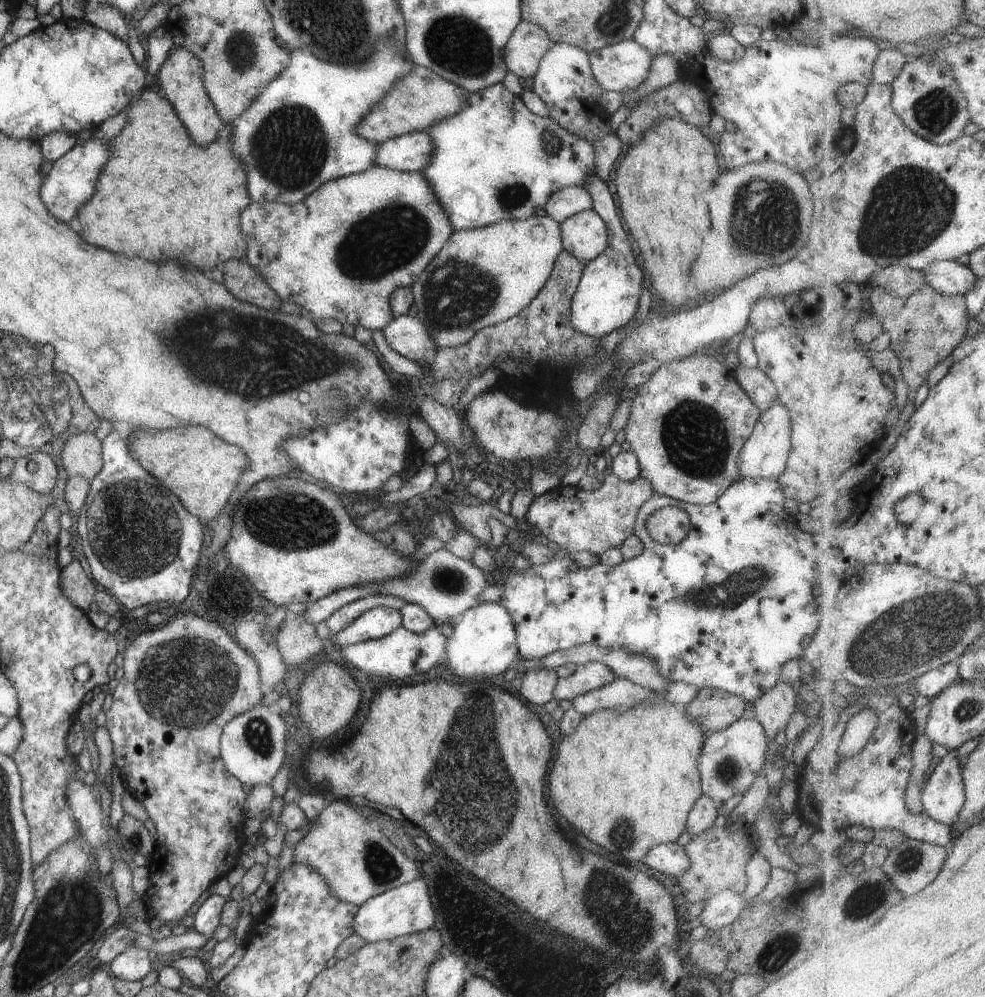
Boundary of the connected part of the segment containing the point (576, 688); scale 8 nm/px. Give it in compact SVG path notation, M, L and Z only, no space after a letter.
M589 661L577 665L570 676L558 678L552 698L559 701L572 699L577 695L609 684L615 677L614 672L608 666L597 661Z

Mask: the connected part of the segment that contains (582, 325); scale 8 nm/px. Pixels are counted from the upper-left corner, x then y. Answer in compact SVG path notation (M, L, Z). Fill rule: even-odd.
M589 175L583 188L589 193L592 200L592 209L605 223L608 241L603 252L584 264L575 292L569 303L569 320L571 326L585 336L600 339L616 328L623 327L634 316L637 308L637 300L641 292L643 272L640 265L635 263L629 236L621 226L619 216L615 212L615 206L606 182L597 175Z

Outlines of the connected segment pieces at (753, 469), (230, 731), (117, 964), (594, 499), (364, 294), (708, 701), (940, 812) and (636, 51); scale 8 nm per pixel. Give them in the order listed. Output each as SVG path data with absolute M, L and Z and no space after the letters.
M773 403L755 421L753 430L738 454L738 480L771 479L775 481L784 469L790 451L789 411L781 403Z
M263 704L255 705L248 711L234 716L223 725L220 734L220 757L225 770L237 778L240 783L253 786L270 784L271 779L284 762L285 738L287 734L287 717L272 713Z
M129 947L109 963L109 974L113 979L140 981L150 971L147 950Z
M611 473L601 477L600 483L601 486L593 493L579 492L577 488L562 485L543 493L533 499L523 520L569 554L586 550L600 555L607 549L619 548L632 535L637 509L653 494L652 488L644 478L619 481Z
M377 165L358 173L324 182L301 202L292 205L251 201L239 214L239 228L246 240L246 253L243 260L263 277L267 286L272 288L282 301L299 305L303 313L314 315L315 318L334 318L341 325L347 322L351 326L369 330L385 328L385 325L393 318L389 302L390 294L397 287L410 287L417 280L417 276L441 250L452 231L444 210L438 203L432 188L428 185L427 179L420 172L394 171Z
M701 687L695 698L685 705L690 721L702 727L704 736L723 730L745 715L745 702L737 695L713 687Z
M950 751L940 760L922 794L925 813L949 826L959 822L966 803L965 761L957 758L955 752Z
M625 39L592 50L588 61L597 85L623 94L647 78L652 56L635 40Z

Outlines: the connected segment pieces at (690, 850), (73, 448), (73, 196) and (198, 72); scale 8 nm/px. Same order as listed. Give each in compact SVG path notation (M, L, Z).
M708 826L699 834L692 836L684 845L685 854L689 857L690 867L677 878L679 886L683 888L687 902L707 900L716 892L727 889L741 894L746 885L745 867L749 862L751 852L751 839L746 830L737 829L730 833L725 826Z
M77 433L62 446L60 461L67 476L77 475L87 482L102 467L101 443L94 433Z
M87 134L51 163L51 169L43 176L39 191L40 199L49 210L49 214L53 214L55 218L61 218L61 222L69 222L77 214L81 205L89 201L95 190L95 182L97 182L101 167L109 158L107 146L107 141L91 138Z
M173 47L169 49L163 64L154 68L157 70L161 90L188 132L189 138L192 138L192 141L200 147L213 142L224 122L218 117L215 105L205 90L202 82L204 70L201 61L187 49Z

